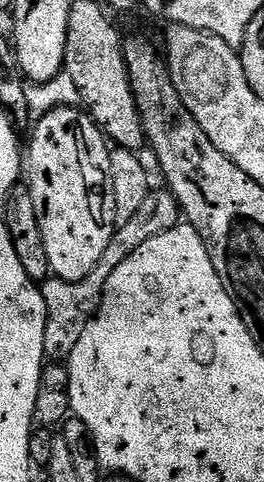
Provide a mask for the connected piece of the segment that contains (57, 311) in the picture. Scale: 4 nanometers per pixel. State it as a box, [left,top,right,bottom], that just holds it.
[41,190,180,359]

